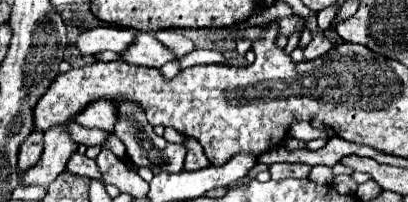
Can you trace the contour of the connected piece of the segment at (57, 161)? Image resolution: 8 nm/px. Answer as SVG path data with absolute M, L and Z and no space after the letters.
M52 126L44 132L44 152L42 158L36 162L36 166L32 166L24 178L22 184L38 184L38 186L48 186L50 182L54 182L54 178L66 170L66 164L70 160L70 156L78 150L78 144L72 140L72 136L68 134L68 126Z

